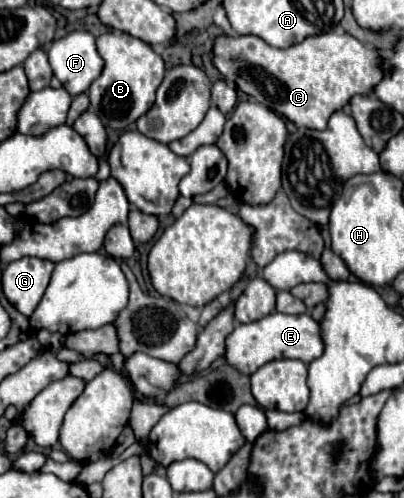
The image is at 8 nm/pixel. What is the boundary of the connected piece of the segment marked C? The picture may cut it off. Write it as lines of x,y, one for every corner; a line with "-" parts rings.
327,31
327,33
305,37
301,43
295,43
287,49
271,47
257,35
237,35
237,37
219,35
213,41
211,57
213,57
213,65
217,67
217,71
223,75
227,83
233,83
243,93
255,97
257,103
287,117
297,127
309,127
309,129
325,129
327,117
335,109
341,109
343,105
347,105
349,99
357,93
369,95
383,77
381,57
377,55
377,51
365,47
353,35
337,33
337,31

